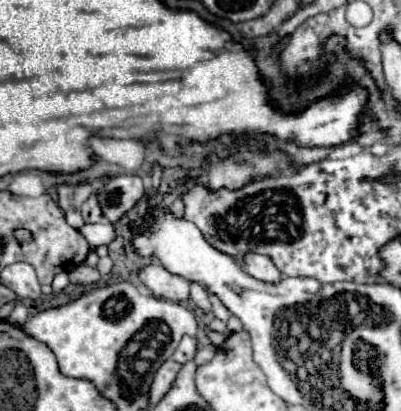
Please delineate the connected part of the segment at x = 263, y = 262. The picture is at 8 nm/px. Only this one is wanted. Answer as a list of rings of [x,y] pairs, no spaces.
[[[245,252],[243,254],[243,262],[245,262],[245,270],[255,276],[257,280],[265,280],[265,282],[277,282],[281,280],[281,272],[275,268],[273,260],[265,254],[257,254],[257,252]]]

